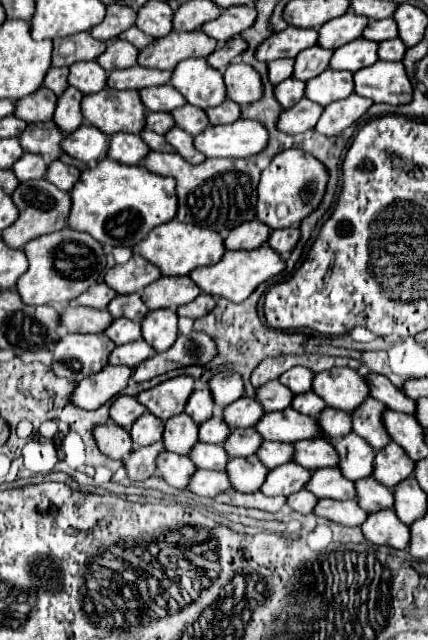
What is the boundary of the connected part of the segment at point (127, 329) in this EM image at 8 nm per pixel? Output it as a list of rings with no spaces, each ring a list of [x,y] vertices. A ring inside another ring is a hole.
[[[113,319],[113,323],[103,331],[103,335],[107,335],[115,345],[131,343],[141,337],[141,325],[133,323],[131,319]]]

